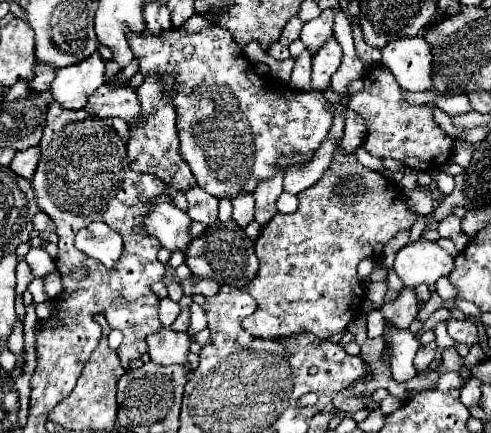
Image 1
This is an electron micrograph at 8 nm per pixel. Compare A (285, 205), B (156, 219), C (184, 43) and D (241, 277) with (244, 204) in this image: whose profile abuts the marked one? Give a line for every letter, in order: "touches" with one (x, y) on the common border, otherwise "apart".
A: apart
B: apart
C: touches (242, 193)
D: touches (236, 223)

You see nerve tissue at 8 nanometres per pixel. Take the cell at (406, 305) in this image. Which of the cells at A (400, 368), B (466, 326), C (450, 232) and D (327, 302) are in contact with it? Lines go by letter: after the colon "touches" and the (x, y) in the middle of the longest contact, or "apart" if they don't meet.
A: touches (397, 326)
B: apart
C: apart
D: apart

